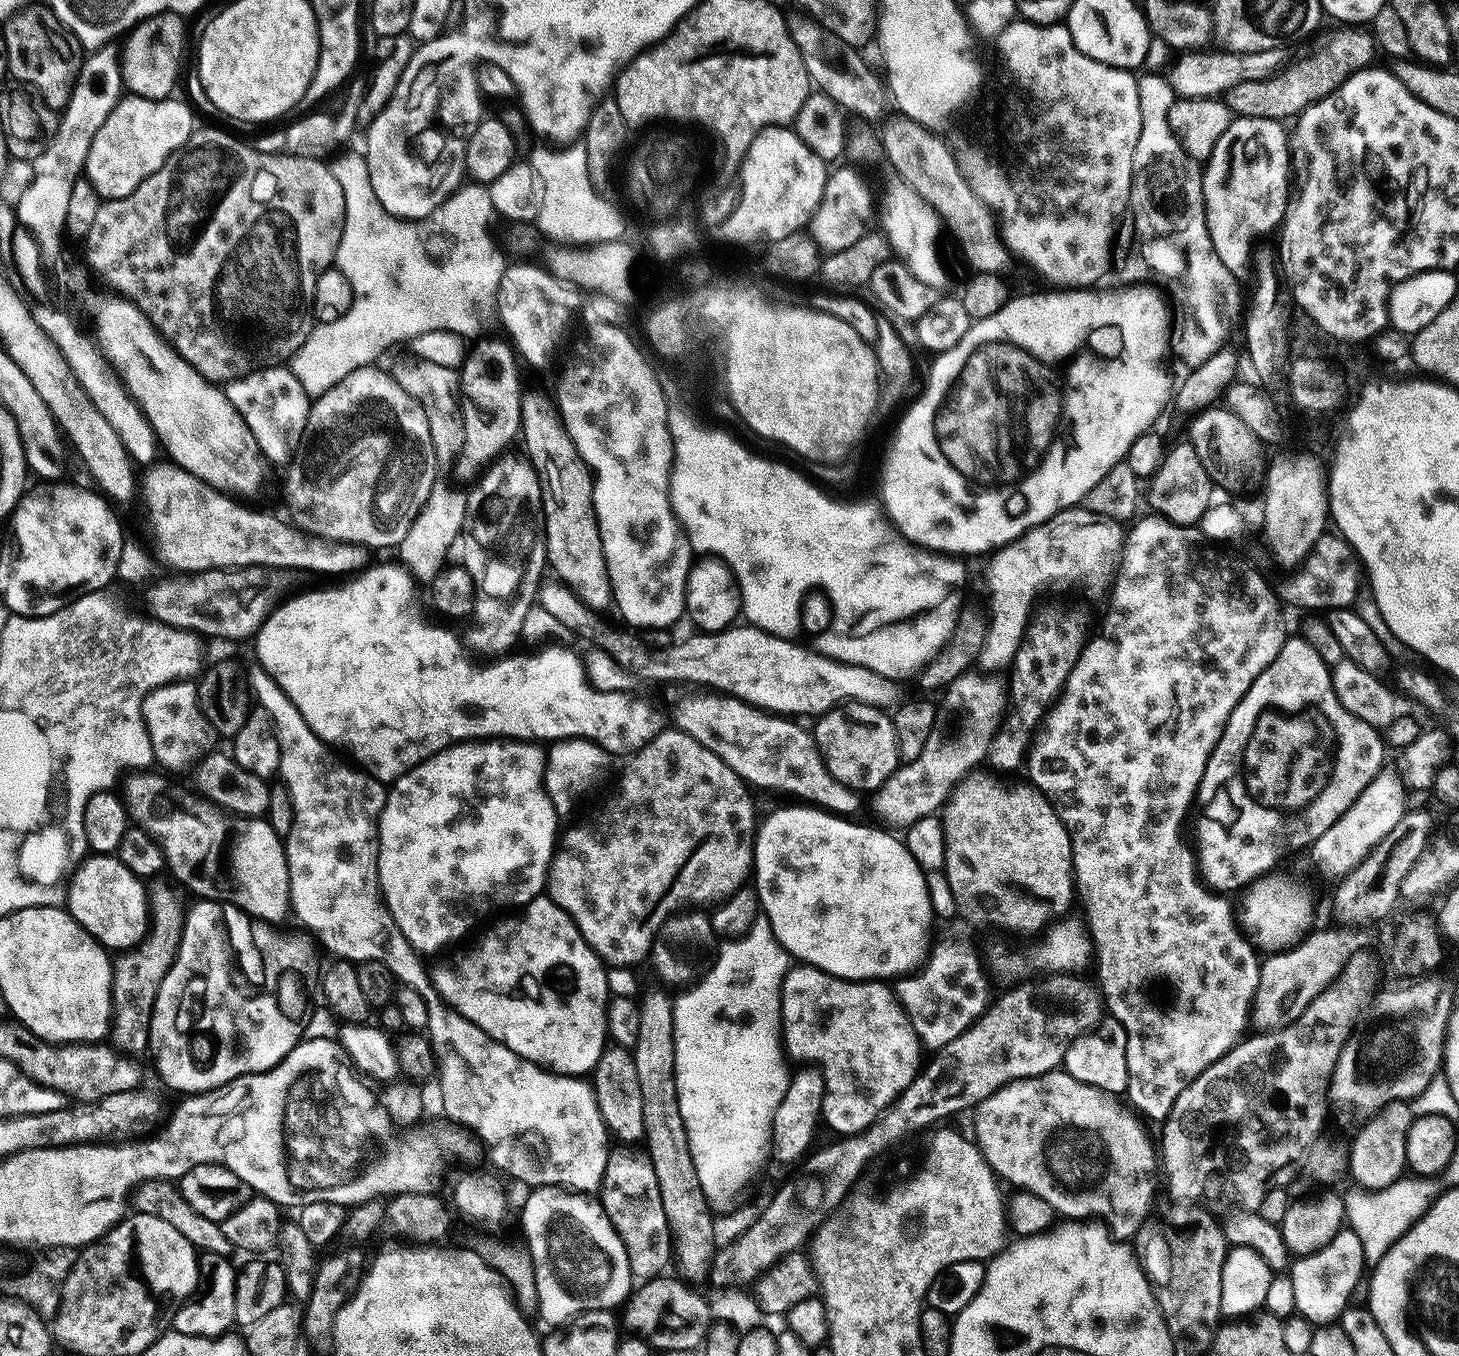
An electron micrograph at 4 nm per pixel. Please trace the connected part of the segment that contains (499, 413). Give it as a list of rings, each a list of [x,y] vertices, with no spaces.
[[[477,339],[471,345],[470,355],[464,360],[458,372],[460,395],[462,397],[460,401],[460,413],[464,415],[462,461],[464,460],[464,464],[468,468],[478,464],[481,464],[481,466],[490,464],[507,449],[504,447],[515,436],[517,439],[522,432],[522,425],[520,423],[520,398],[522,395],[522,387],[520,388],[520,368],[522,369],[522,364],[518,359],[518,353],[507,339],[504,339],[505,341],[484,339]]]

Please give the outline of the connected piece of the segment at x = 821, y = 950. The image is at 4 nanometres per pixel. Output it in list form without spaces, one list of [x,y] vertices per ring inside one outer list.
[[[792,802],[789,808],[780,808],[773,816],[768,816],[759,821],[754,847],[752,850],[752,866],[754,869],[754,887],[756,897],[760,899],[760,907],[763,915],[767,916],[770,926],[774,930],[774,938],[788,951],[789,957],[795,958],[800,964],[808,964],[832,976],[843,980],[879,980],[891,981],[909,975],[923,965],[930,951],[930,939],[928,931],[932,928],[934,913],[928,883],[924,877],[924,871],[914,862],[910,850],[904,845],[899,835],[891,836],[880,828],[867,828],[864,824],[855,824],[855,819],[845,818],[843,815],[833,815],[820,807],[805,806],[800,802]]]

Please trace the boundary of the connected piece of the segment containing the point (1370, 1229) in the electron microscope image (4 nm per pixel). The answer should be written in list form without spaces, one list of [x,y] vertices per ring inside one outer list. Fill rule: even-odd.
[[[1415,1174],[1405,1175],[1390,1186],[1377,1190],[1355,1190],[1343,1193],[1344,1220],[1354,1234],[1358,1234],[1358,1242],[1362,1242],[1364,1259],[1375,1266],[1394,1246],[1398,1238],[1402,1238],[1415,1226],[1427,1212],[1441,1191],[1440,1180]]]

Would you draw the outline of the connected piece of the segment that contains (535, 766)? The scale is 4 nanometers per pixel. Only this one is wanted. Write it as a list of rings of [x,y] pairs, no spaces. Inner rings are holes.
[[[482,740],[479,742],[452,742],[438,754],[423,760],[406,774],[402,774],[387,789],[384,809],[380,811],[380,849],[378,850],[378,878],[383,907],[392,915],[400,933],[408,939],[410,946],[421,954],[440,952],[447,944],[460,940],[479,920],[487,918],[499,908],[523,909],[536,896],[545,891],[548,882],[548,867],[558,847],[556,819],[558,813],[544,788],[544,766],[546,752],[539,743],[523,740]]]

